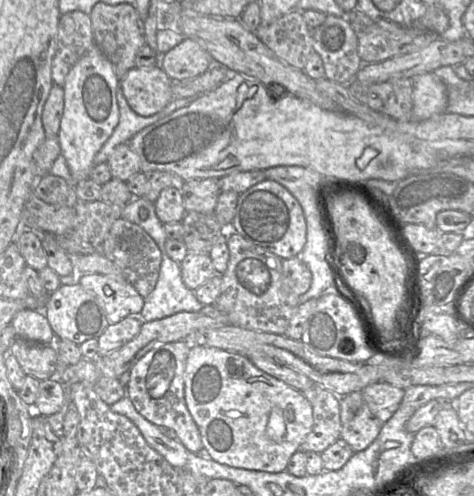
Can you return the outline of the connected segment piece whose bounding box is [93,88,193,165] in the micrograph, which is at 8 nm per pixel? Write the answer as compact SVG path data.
M118 88L117 103L119 108L119 122L110 138L104 143L94 157L93 164L97 165L99 163L107 162L109 155L117 145L128 143L138 132L153 125L174 111L189 105L192 99L193 98L173 98L160 112L149 117L143 117L136 114L130 108L121 89Z

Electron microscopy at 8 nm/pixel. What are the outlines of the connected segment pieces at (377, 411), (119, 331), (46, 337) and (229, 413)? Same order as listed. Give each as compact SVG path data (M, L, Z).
M377 382L365 387L362 396L370 411L381 422L387 422L397 411L404 396L404 390L386 382Z
M127 316L116 324L108 324L103 333L97 338L99 356L111 353L131 341L139 333L143 322L145 321L142 321L140 316Z
M21 310L14 315L10 324L19 338L42 344L55 342L55 334L43 311Z
M191 344L186 360L184 383L187 408L199 429L204 452L207 457L210 457L212 460L220 464L246 470L264 471L267 473L280 473L286 471L290 458L299 450L301 443L312 430L313 410L310 402L305 398L303 393L292 388L283 381L263 372L246 356L214 347Z

